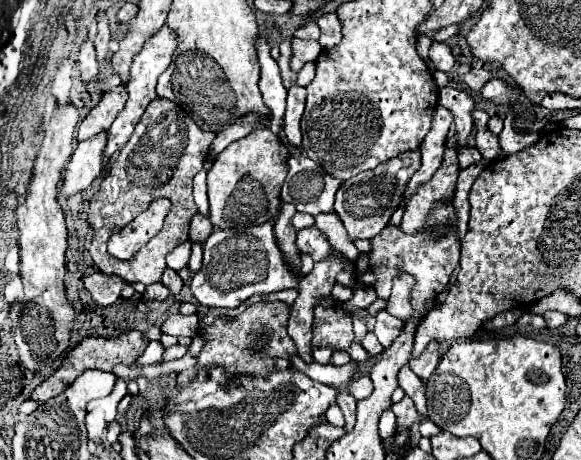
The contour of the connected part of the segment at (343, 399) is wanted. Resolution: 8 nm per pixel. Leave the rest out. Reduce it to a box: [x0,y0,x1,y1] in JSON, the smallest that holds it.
[337,394,357,432]

